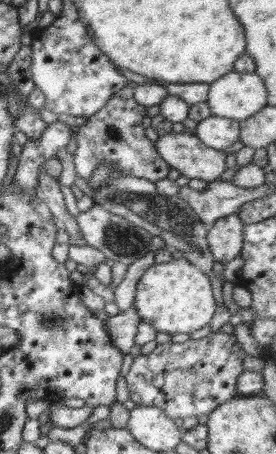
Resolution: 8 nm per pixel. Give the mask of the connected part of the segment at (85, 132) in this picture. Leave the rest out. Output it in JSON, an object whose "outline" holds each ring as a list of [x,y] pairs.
{"outline":[[[125,86],[114,93],[97,113],[86,118],[75,137],[77,149],[72,155],[77,175],[85,181],[91,179],[95,169],[107,161],[113,165],[113,177],[139,177],[156,183],[167,178],[171,167],[156,151],[155,144],[146,137],[143,119],[147,115],[147,106],[135,101],[134,89]]]}

